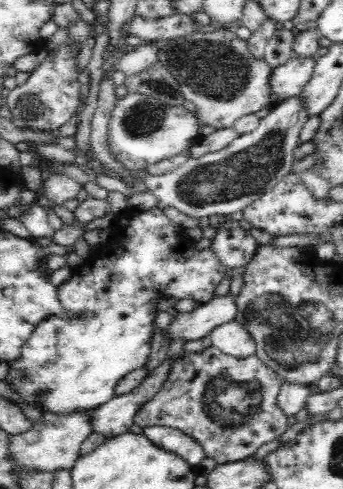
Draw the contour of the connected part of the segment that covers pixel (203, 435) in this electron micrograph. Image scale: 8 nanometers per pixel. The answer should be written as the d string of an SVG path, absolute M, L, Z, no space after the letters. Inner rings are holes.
M210 346L206 350L184 354L174 362L160 390L134 415L133 424L141 429L147 426L177 428L184 431L184 434L190 435L203 448L205 456L216 460L218 464L238 462L239 459L253 456L262 444L275 440L276 436L280 436L288 428L286 426L288 416L277 404L277 394L284 382L281 375L266 366L256 354L248 358L236 358ZM220 374L227 374L234 382L256 380L260 384L260 392L262 392L260 412L252 414L250 420L246 420L236 428L218 426L202 407L206 384Z

